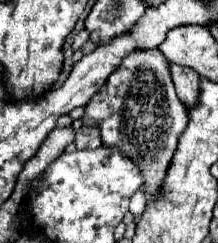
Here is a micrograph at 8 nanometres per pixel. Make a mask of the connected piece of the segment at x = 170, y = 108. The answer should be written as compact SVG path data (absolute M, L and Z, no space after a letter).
M155 48L149 52L133 52L129 54L123 64L113 72L113 76L109 76L109 80L99 88L99 92L93 94L93 98L89 100L87 108L85 108L85 116L81 118L83 124L97 124L101 130L101 138L105 146L111 148L119 148L123 154L127 154L135 166L141 170L145 184L145 196L147 200L151 200L153 196L159 194L161 190L161 182L165 178L165 172L171 164L171 158L177 150L177 140L181 136L181 132L187 126L187 108L185 104L177 98L175 94L175 86L173 80L169 76L169 60Z

